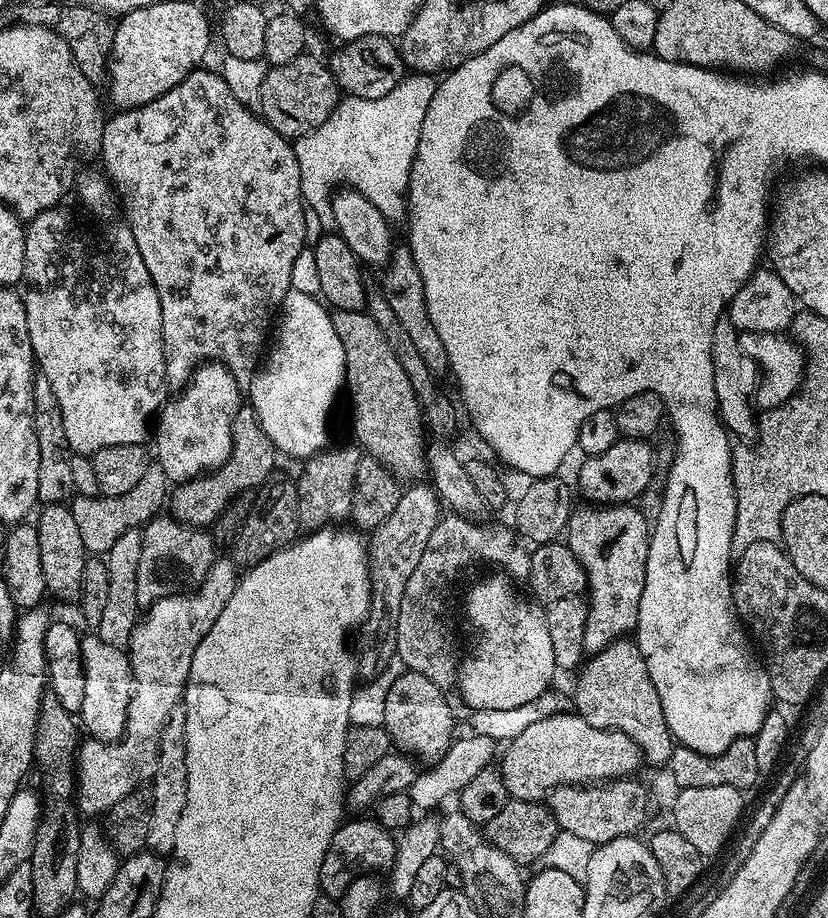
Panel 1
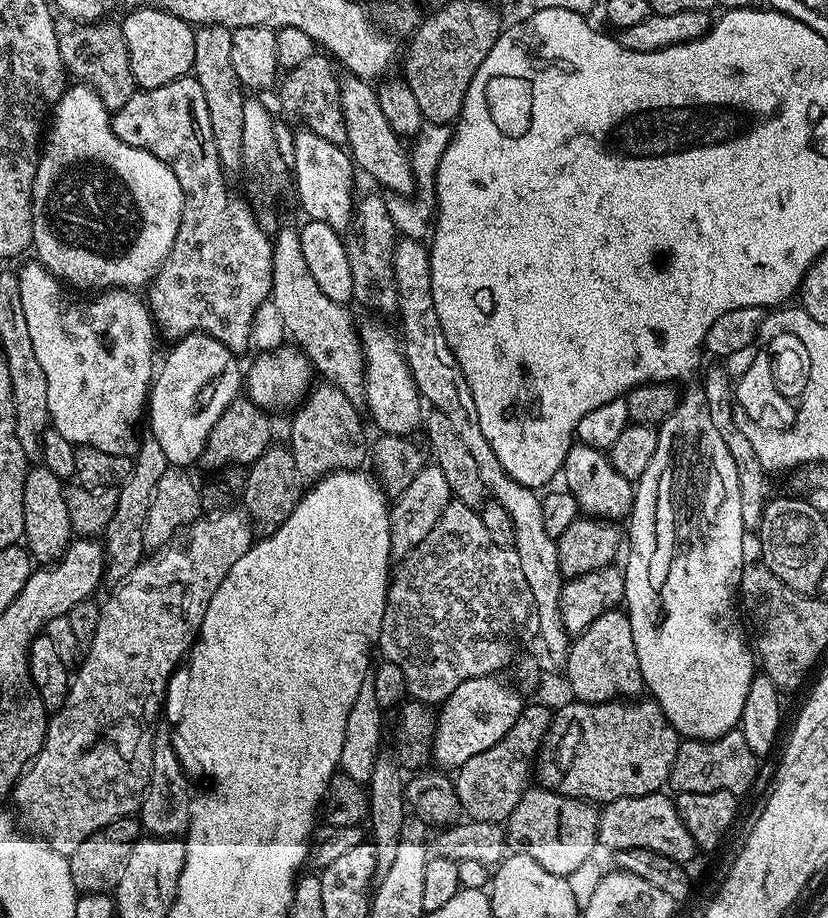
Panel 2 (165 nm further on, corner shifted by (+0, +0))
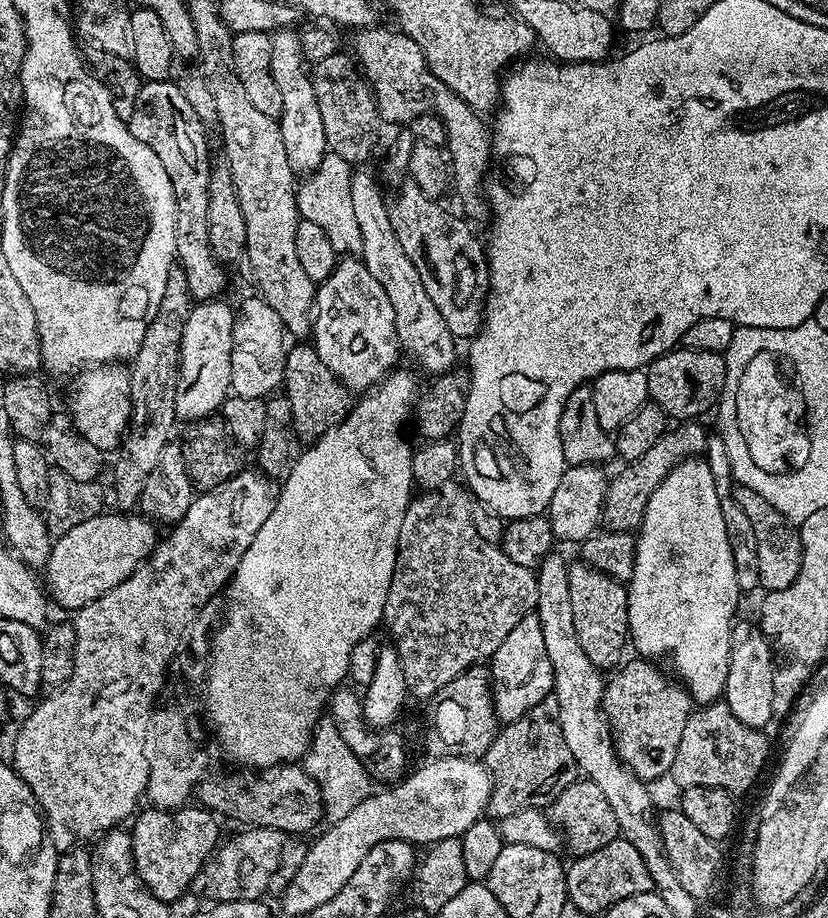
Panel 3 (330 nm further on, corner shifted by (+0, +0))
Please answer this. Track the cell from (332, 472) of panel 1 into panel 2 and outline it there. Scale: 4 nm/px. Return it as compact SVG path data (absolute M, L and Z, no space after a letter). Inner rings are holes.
M317 383L295 412L290 447L294 463L298 465L298 474L305 482L321 480L331 472L351 472L365 467L370 456L370 444L367 439L364 441L361 411L350 398L346 398L346 394L342 394L342 390L338 390L338 386Z

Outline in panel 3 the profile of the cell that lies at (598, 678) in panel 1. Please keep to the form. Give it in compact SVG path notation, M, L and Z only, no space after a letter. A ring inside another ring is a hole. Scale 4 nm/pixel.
M583 562L569 563L568 577L574 630L578 630L578 642L582 642L586 658L590 658L590 662L594 662L598 669L615 669L625 659L624 647L627 649L630 644L627 587L621 581L610 578Z

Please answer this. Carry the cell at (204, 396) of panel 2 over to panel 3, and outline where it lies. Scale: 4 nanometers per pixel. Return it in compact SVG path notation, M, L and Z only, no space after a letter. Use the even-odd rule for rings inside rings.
M223 299L205 300L193 307L186 327L182 329L182 350L180 351L180 377L176 387L176 414L181 421L191 422L211 417L212 412L228 399L231 389L231 344L234 334L236 313L233 305L223 304Z

